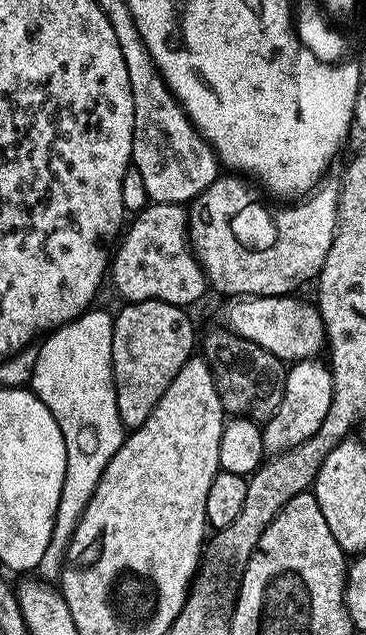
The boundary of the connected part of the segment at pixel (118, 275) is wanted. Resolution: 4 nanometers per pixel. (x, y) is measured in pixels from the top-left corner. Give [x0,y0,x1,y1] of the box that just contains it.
[109,202,209,308]

